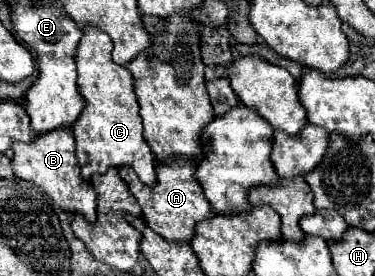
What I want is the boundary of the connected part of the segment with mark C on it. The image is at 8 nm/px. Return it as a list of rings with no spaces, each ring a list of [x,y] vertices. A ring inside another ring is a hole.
[[[85,27],[75,61],[79,71],[77,85],[85,99],[81,119],[77,119],[73,127],[73,135],[77,141],[77,159],[81,163],[81,177],[89,181],[95,173],[127,165],[137,173],[141,183],[153,187],[157,179],[157,161],[147,141],[143,139],[143,123],[139,117],[139,103],[131,79],[133,75],[111,59],[109,35],[95,27]]]

